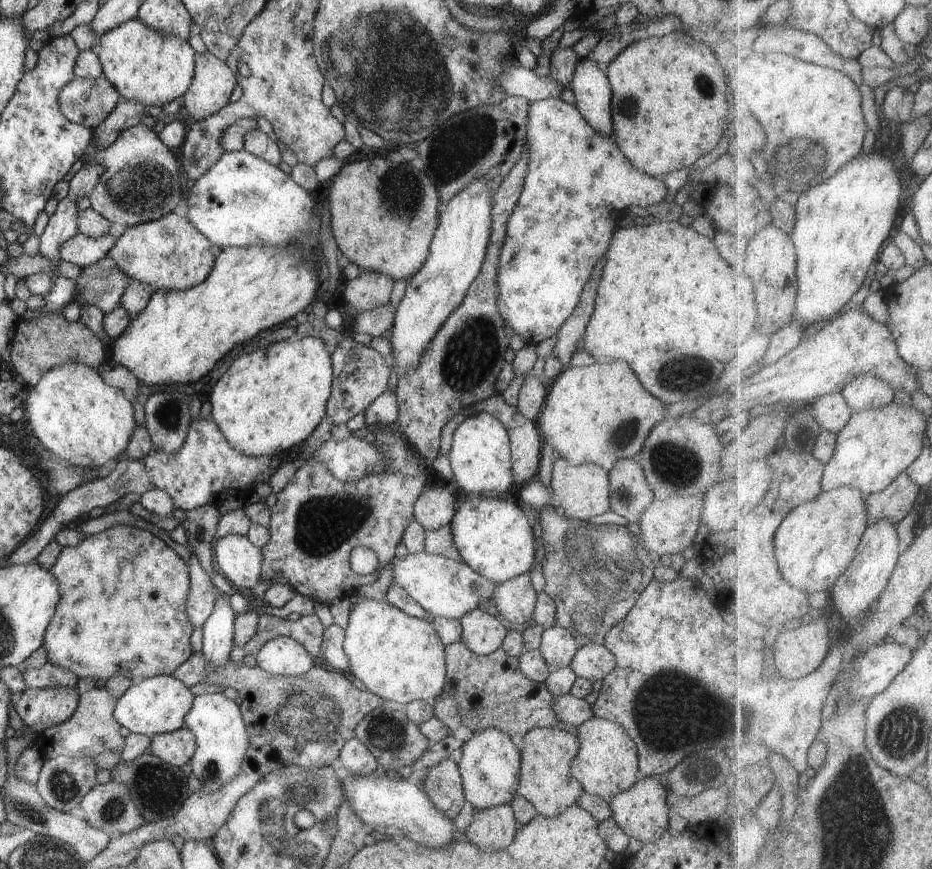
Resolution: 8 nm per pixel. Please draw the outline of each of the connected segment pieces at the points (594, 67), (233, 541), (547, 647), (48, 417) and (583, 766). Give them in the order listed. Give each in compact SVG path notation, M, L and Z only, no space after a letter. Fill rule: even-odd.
M580 57L574 70L568 85L575 94L576 108L599 133L612 136L612 91L605 71L588 57Z
M229 534L214 540L213 559L216 570L222 573L229 583L240 590L251 590L262 580L262 553L261 548L254 546L247 535Z
M556 624L543 631L539 651L551 672L554 672L571 666L581 643L569 630Z
M70 362L50 369L33 387L26 387L24 402L26 424L41 448L51 456L68 461L80 469L97 469L124 457L132 433L137 427L135 406L124 397L122 389L102 381L96 369Z
M593 716L583 722L575 733L580 748L571 762L570 770L572 776L582 785L584 792L610 800L637 783L639 758L636 743L622 726L608 719Z

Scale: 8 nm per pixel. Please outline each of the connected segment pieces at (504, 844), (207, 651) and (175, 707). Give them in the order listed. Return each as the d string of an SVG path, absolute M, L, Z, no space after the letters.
M511 805L476 811L474 821L465 830L464 839L483 851L508 850L519 828Z
M216 596L214 610L203 624L202 656L210 667L226 666L234 648L235 618L238 614L230 607L229 596Z
M156 675L133 685L117 700L114 709L116 720L131 733L153 736L174 732L184 727L186 714L190 712L195 696L189 687L174 675Z

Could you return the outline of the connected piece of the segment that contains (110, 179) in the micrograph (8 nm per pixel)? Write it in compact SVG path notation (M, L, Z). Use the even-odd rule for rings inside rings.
M141 122L124 129L105 149L93 144L85 150L82 163L105 166L96 188L89 194L91 208L111 223L134 226L166 216L180 200L185 198L184 178L180 175L180 162L158 135Z

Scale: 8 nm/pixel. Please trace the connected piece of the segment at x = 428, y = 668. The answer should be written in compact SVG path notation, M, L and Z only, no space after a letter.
M392 583L385 600L362 599L351 605L345 628L344 652L350 661L350 670L367 690L398 707L412 701L432 701L442 694L447 680L445 647L433 623L424 619L426 611L398 583Z

